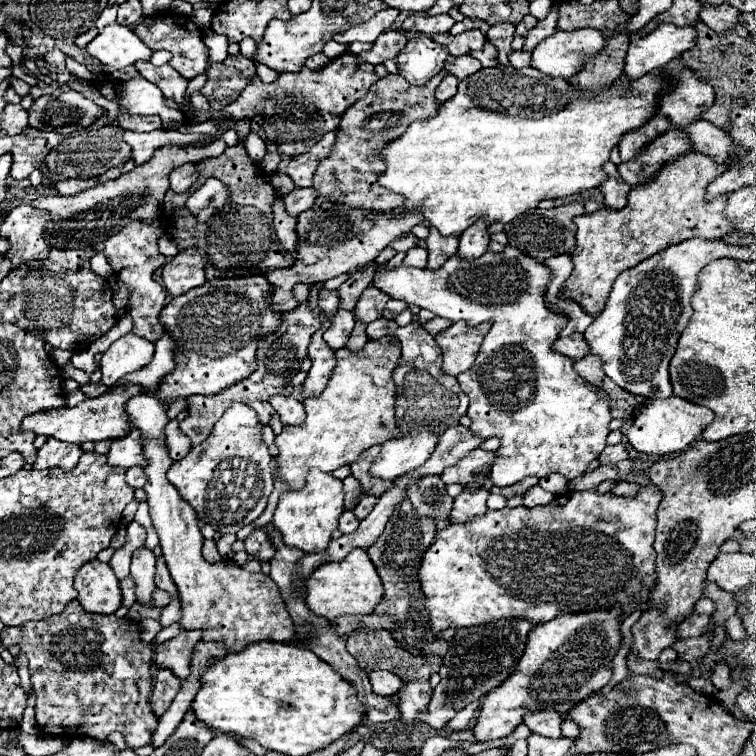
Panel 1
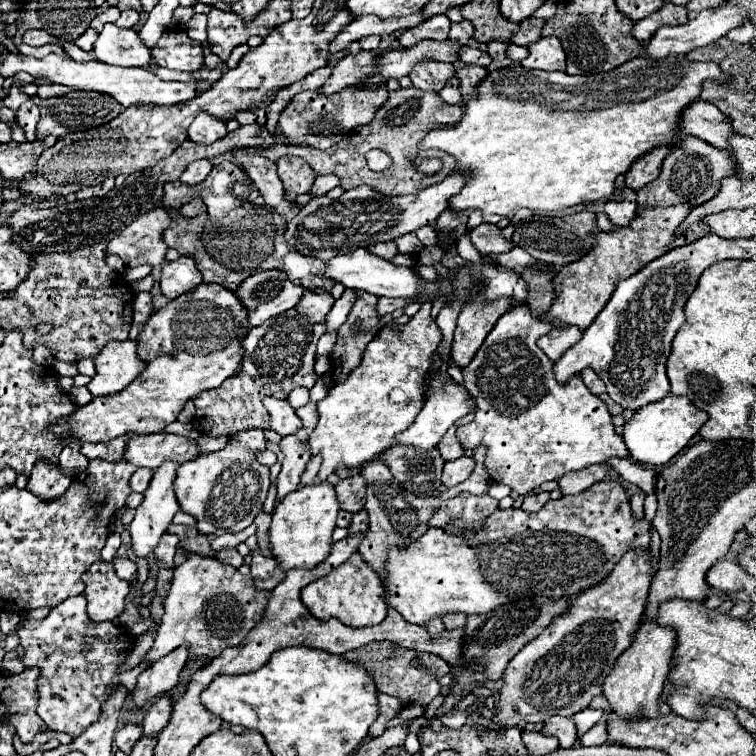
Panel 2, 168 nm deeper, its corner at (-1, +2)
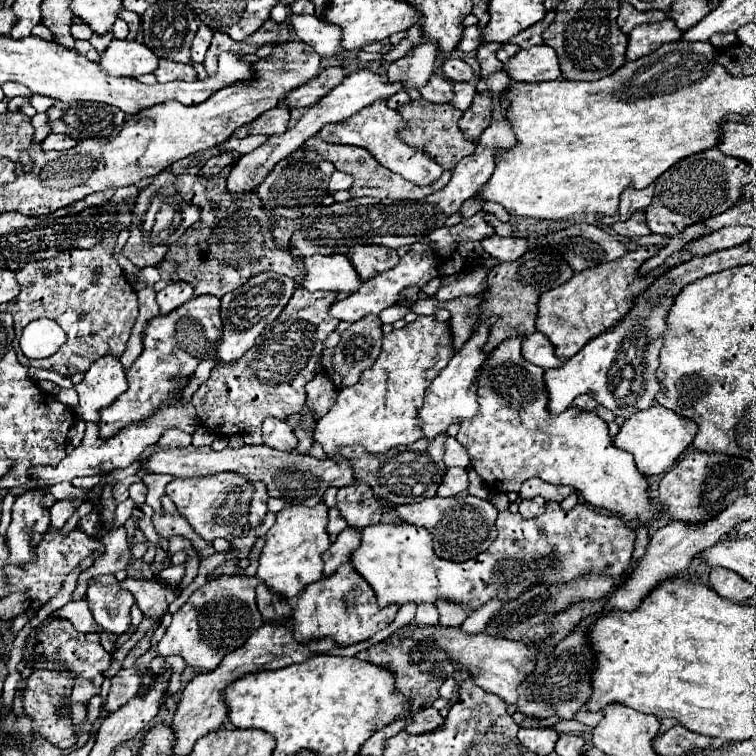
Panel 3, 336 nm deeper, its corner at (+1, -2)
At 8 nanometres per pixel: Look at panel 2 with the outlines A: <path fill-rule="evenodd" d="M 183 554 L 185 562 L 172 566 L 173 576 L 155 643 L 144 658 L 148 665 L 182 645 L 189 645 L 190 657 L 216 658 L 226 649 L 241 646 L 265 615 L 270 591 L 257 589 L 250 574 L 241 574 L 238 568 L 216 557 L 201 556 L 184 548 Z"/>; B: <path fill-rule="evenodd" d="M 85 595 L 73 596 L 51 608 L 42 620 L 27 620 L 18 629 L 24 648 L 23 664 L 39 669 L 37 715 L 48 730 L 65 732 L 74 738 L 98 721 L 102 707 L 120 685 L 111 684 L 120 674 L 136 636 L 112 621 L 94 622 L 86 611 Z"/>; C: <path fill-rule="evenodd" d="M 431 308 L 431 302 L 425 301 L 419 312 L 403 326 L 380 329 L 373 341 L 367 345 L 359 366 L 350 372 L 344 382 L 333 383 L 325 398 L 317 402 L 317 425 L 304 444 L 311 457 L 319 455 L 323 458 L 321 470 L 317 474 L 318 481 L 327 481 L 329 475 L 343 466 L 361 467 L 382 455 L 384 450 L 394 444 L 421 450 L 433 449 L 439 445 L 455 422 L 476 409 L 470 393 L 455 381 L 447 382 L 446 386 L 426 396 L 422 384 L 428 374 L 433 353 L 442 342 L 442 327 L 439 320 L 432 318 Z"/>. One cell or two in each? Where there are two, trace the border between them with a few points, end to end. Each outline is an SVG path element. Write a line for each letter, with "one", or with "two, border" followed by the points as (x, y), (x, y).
A: one
B: one
C: two, border (426, 396), (413, 421), (394, 437), (393, 441), (395, 443)

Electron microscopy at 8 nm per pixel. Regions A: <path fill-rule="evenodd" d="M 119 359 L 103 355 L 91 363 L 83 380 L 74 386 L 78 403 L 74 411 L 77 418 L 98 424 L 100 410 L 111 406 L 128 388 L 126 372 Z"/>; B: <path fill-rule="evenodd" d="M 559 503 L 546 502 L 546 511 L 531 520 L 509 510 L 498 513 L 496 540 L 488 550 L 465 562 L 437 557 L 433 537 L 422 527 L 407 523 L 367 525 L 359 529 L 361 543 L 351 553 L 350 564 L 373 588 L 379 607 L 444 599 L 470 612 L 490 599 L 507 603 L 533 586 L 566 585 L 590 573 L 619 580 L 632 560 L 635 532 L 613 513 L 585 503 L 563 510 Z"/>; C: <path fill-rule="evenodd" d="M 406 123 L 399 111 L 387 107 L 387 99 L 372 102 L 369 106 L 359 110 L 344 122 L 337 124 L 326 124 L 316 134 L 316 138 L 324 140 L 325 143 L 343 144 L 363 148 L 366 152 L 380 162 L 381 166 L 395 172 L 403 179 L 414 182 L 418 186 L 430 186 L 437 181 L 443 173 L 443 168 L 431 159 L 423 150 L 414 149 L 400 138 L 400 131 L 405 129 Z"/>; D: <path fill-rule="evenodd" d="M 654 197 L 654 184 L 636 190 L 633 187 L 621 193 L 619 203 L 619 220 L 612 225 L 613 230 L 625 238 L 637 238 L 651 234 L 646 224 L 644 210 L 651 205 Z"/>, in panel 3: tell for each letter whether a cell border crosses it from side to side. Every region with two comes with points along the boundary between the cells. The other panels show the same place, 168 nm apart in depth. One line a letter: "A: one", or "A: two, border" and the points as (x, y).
A: one
B: one
C: one
D: two, border (643, 211), (635, 211), (626, 220), (620, 221)

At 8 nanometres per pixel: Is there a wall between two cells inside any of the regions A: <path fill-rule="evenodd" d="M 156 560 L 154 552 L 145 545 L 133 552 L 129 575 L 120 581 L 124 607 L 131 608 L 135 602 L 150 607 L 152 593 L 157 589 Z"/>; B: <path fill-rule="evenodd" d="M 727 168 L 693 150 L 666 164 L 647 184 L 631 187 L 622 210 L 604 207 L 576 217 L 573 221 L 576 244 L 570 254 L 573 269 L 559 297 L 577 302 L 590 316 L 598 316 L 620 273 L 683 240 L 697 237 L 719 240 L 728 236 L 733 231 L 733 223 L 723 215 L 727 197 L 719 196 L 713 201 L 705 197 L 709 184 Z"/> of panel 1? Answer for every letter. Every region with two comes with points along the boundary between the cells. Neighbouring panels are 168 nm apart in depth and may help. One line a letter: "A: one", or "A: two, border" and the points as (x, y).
A: two, border (128, 575), (134, 582), (137, 601)
B: one

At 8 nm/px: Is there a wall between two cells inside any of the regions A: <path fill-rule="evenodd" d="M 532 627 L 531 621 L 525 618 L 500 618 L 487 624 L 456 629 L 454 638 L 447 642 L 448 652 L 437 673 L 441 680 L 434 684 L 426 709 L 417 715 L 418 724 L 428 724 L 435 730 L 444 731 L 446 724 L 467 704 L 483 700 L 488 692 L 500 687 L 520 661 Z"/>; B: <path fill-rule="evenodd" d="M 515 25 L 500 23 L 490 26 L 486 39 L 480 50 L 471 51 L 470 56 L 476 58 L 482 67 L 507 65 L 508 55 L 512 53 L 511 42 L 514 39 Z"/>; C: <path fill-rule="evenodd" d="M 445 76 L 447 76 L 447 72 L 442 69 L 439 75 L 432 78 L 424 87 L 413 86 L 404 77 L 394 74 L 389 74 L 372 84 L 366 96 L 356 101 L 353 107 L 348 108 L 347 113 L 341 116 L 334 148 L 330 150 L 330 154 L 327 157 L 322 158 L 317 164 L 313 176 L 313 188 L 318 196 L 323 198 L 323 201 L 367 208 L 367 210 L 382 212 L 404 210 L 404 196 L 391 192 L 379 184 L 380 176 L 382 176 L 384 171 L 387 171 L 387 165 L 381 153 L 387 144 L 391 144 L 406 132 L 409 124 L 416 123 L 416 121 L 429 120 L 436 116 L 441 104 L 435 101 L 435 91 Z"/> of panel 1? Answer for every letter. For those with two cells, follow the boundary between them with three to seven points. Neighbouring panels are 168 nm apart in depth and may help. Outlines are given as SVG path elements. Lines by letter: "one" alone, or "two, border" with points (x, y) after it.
A: one
B: two, border (487, 40), (495, 48), (499, 64)
C: one

